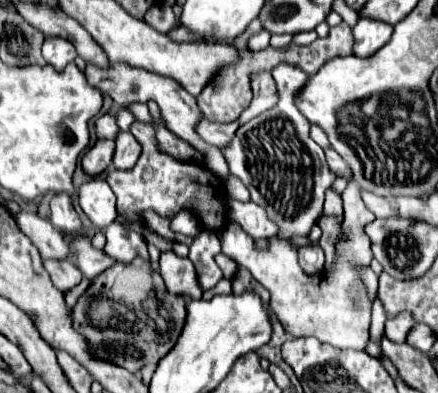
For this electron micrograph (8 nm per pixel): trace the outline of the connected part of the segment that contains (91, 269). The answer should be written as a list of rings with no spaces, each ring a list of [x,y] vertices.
[[[74,236],[72,238],[72,246],[76,248],[76,262],[78,262],[78,268],[82,270],[84,276],[88,278],[96,278],[100,276],[106,268],[110,268],[116,260],[110,258],[108,254],[100,252],[100,250],[94,250],[92,244],[90,244],[90,238],[88,236]]]

